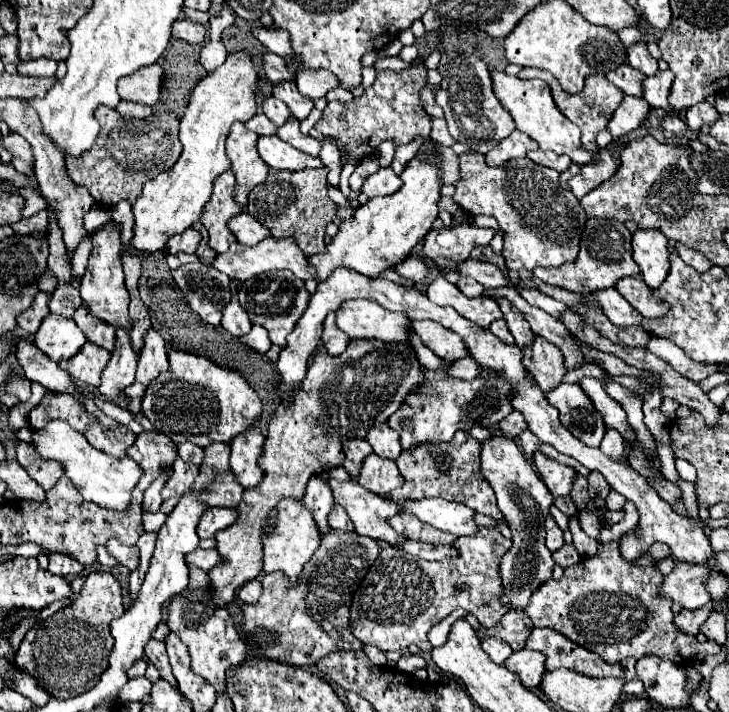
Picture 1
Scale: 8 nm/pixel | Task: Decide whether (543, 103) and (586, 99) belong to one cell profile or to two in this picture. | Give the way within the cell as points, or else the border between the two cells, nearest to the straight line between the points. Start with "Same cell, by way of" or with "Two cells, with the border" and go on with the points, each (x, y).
Two cells, with the border (517, 76), (522, 79), (538, 78), (545, 81), (550, 86), (552, 97), (558, 109), (574, 125), (580, 128), (581, 140)

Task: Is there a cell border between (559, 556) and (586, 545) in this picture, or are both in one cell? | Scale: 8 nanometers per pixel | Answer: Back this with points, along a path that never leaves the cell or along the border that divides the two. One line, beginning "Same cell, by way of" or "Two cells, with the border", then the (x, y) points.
Two cells, with the border (572, 543), (574, 544), (576, 551), (578, 551), (578, 553), (581, 555), (581, 558)

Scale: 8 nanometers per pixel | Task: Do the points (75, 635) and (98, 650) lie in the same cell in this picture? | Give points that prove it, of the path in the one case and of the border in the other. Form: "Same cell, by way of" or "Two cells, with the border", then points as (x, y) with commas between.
Same cell, by way of (88, 648)

